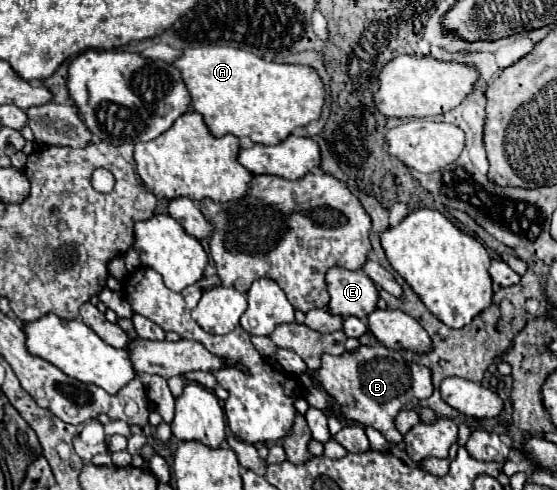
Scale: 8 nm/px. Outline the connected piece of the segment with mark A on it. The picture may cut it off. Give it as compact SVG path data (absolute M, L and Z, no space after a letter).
M200 46L200 48L186 48L182 56L174 62L176 68L182 70L182 78L192 94L192 106L200 112L214 136L234 134L238 138L248 136L252 142L258 144L280 144L286 140L294 128L306 126L322 116L326 88L322 78L318 76L316 68L302 66L302 64L278 64L266 62L264 58L230 46Z

